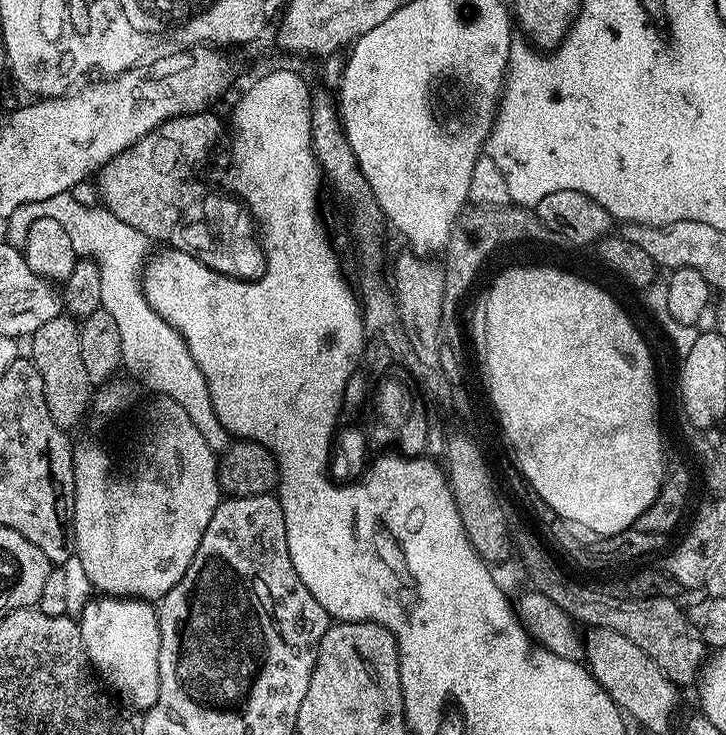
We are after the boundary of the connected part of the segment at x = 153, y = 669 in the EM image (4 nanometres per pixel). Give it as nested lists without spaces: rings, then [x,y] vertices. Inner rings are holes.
[[[93,598],[79,613],[78,623],[88,660],[99,679],[126,703],[139,710],[150,708],[158,696],[160,621],[157,609],[151,603],[131,598]]]

